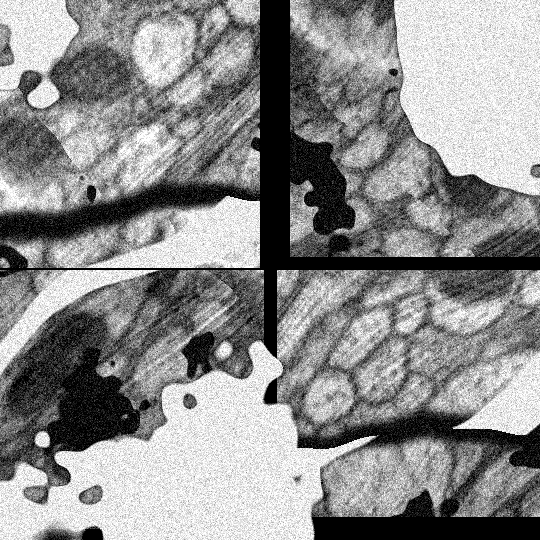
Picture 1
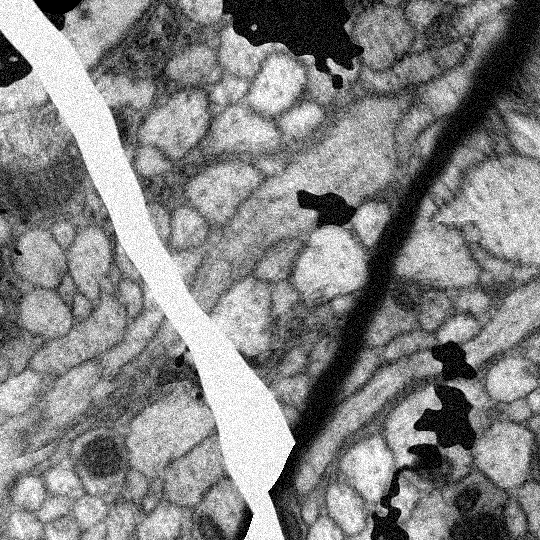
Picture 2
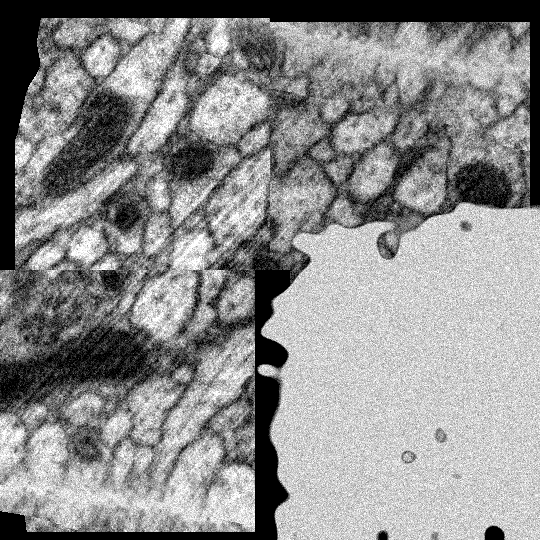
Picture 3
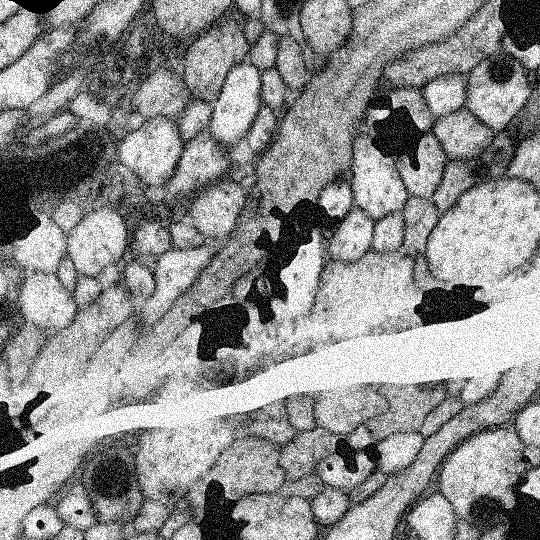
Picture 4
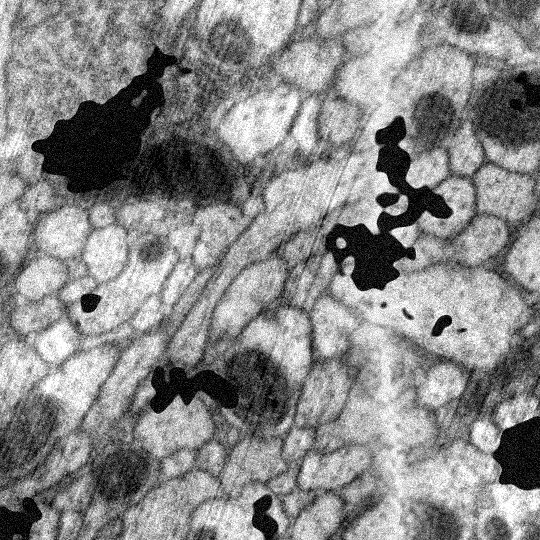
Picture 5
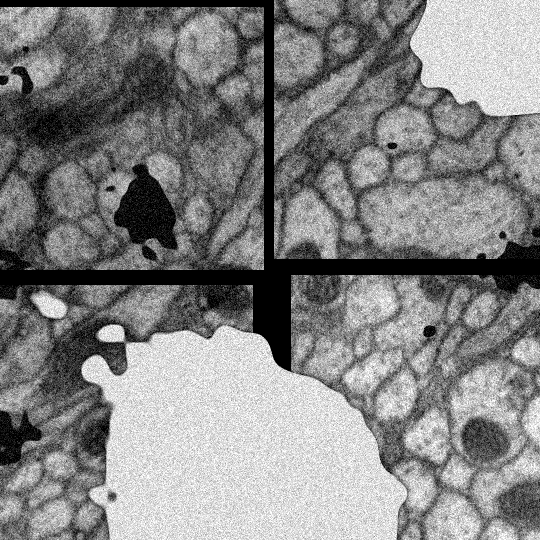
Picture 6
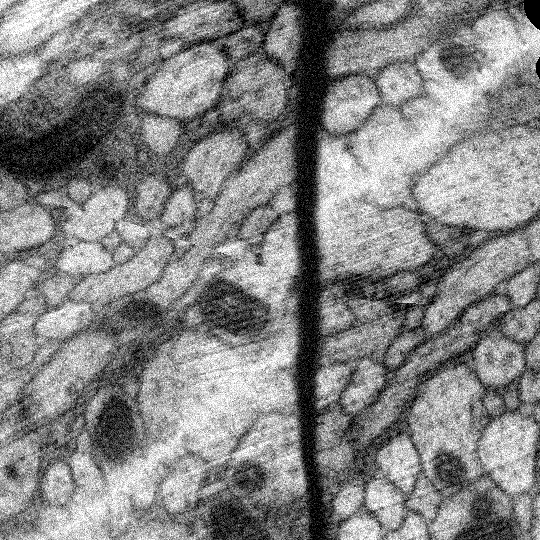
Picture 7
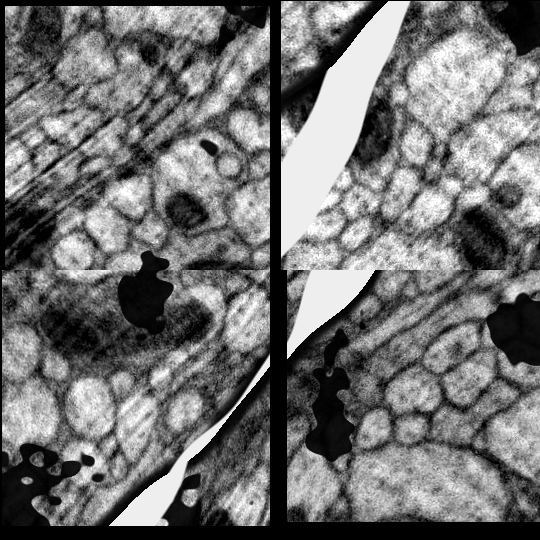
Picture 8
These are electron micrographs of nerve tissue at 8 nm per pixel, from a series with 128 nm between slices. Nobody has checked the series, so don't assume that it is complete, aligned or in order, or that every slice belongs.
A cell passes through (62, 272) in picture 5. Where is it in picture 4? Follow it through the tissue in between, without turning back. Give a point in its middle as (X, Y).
(49, 302)

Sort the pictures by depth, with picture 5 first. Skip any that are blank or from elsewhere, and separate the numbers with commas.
5, 3, 1, 6, 8, 7, 2, 4

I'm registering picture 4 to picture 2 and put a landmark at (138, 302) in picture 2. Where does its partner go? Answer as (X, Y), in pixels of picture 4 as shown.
(141, 279)

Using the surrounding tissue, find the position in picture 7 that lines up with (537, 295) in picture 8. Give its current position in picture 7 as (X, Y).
(418, 50)

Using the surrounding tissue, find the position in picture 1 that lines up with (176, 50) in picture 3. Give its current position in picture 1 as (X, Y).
(132, 298)

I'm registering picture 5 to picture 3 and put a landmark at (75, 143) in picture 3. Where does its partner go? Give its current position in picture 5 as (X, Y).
(15, 431)

